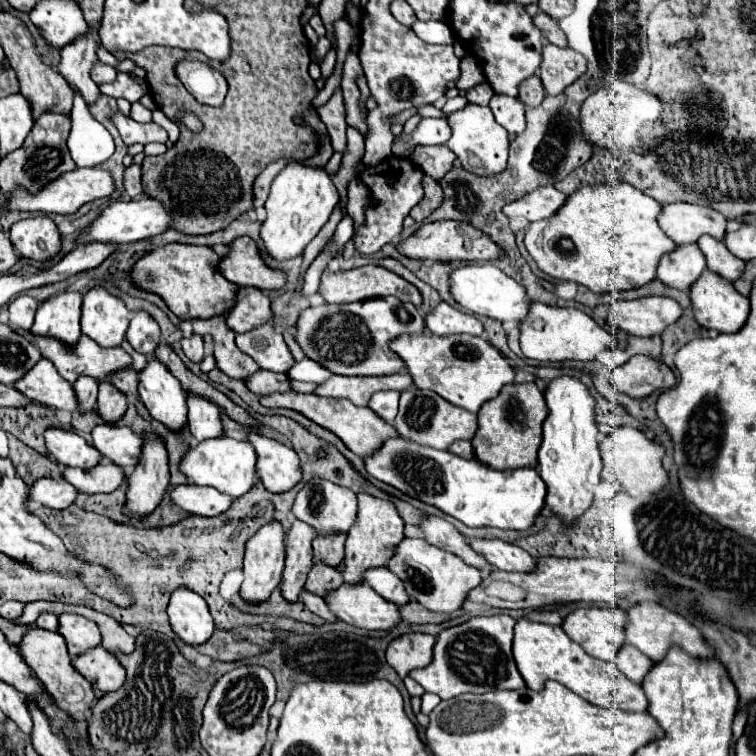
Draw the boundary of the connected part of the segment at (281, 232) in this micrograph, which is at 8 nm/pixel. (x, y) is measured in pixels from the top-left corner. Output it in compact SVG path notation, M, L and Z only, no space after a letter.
M300 161L288 163L272 181L270 197L266 201L266 221L262 223L262 241L268 253L276 259L292 259L318 235L328 221L340 195L332 177L324 167L304 165Z

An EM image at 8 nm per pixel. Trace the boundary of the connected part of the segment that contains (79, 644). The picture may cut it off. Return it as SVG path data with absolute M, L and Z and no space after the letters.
M62 613L58 619L60 619L60 633L68 643L70 657L78 657L88 649L102 645L100 627L94 621L82 615L70 615L70 613Z

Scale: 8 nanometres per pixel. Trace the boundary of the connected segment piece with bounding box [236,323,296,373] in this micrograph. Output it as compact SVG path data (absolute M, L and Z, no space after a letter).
M272 323L236 335L236 345L268 371L286 373L296 363L284 337L274 331Z

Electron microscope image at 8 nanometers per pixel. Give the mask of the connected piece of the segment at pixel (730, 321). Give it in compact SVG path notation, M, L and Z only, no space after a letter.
M704 269L702 277L698 277L696 283L692 283L690 299L692 299L692 309L694 309L696 321L702 327L716 329L720 333L738 331L744 325L744 321L748 319L748 313L750 313L748 297L736 293L736 289L734 289L734 285L730 281L724 281L718 273L712 273L710 269Z

